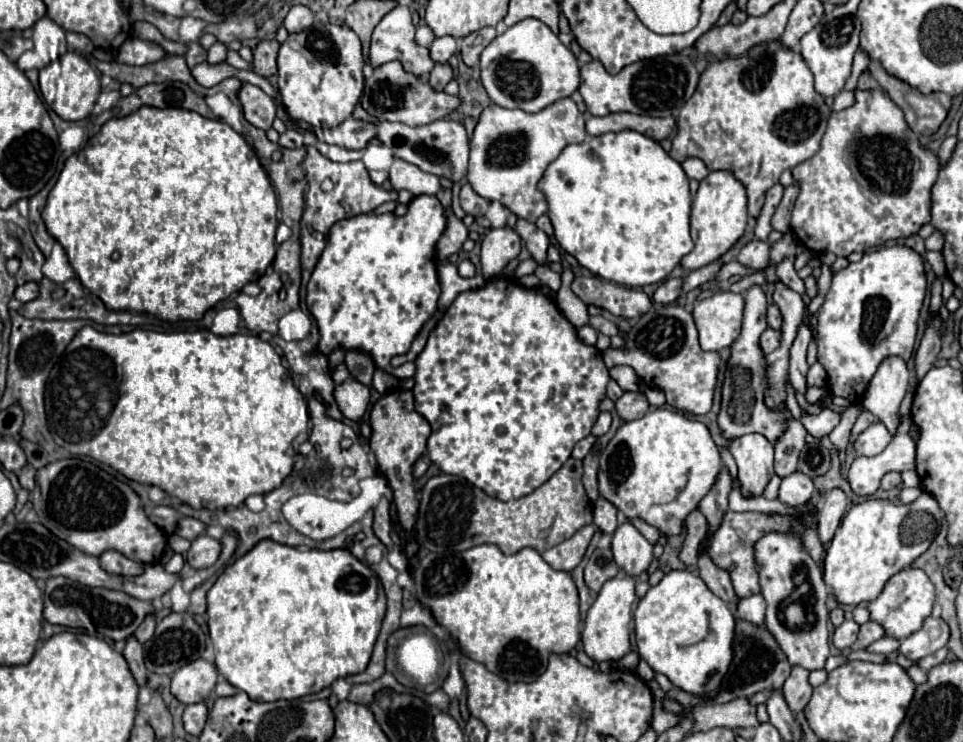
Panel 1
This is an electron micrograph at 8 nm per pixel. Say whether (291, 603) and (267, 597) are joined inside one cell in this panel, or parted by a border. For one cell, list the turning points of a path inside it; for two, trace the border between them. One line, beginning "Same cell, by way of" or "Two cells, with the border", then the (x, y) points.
Same cell, by way of (279, 602)

